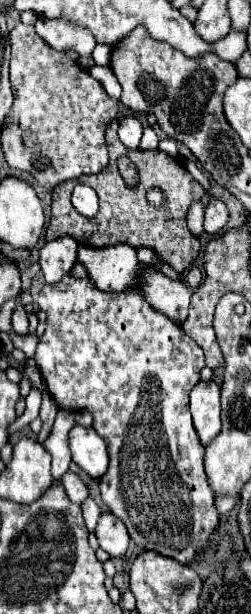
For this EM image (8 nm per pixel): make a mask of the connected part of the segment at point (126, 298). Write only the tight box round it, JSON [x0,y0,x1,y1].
[35,274,219,564]

